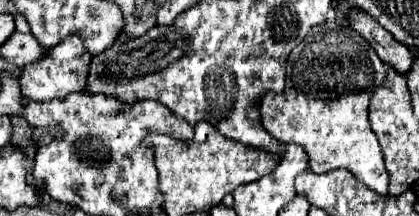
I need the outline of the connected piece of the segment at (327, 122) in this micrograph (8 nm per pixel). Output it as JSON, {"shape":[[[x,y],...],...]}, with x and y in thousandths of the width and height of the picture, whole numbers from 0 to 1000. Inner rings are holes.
{"shape":[[[783,74],[778,102],[745,130],[735,167],[692,241],[687,259],[687,343],[683,407],[673,435],[640,435],[621,463],[621,556],[635,611],[673,667],[716,667],[735,731],[740,787],[754,806],[826,778],[883,880],[897,880],[912,907],[926,907],[926,787],[916,769],[916,722],[902,667],[897,620],[878,565],[878,472],[897,389],[921,352],[921,296],[902,269],[893,222],[821,93]]]}

